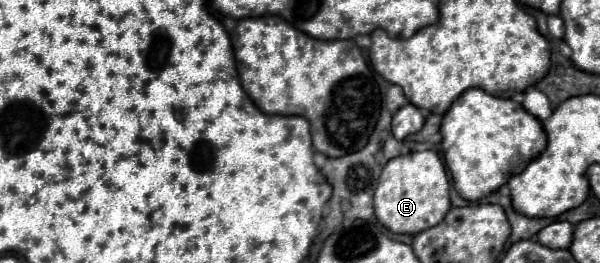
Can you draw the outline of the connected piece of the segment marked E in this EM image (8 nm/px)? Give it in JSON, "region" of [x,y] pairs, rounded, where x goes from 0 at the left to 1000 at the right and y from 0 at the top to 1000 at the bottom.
{"region":[[[723,574],[680,582],[657,597],[637,643],[627,734],[623,734],[623,810],[630,840],[653,886],[693,894],[720,856],[730,856],[750,795],[747,749],[747,673],[737,605]]]}

